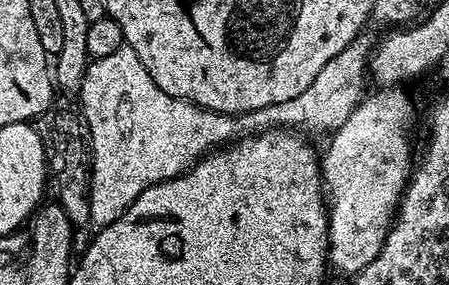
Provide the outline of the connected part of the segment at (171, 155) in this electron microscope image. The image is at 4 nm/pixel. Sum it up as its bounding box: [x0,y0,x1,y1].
[77,34,373,228]

